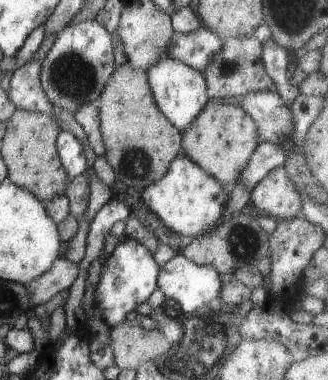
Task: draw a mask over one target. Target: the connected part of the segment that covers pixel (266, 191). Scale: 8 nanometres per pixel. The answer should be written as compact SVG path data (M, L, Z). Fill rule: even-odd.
M285 166L272 170L251 190L252 204L275 220L302 216L301 194L296 190Z

